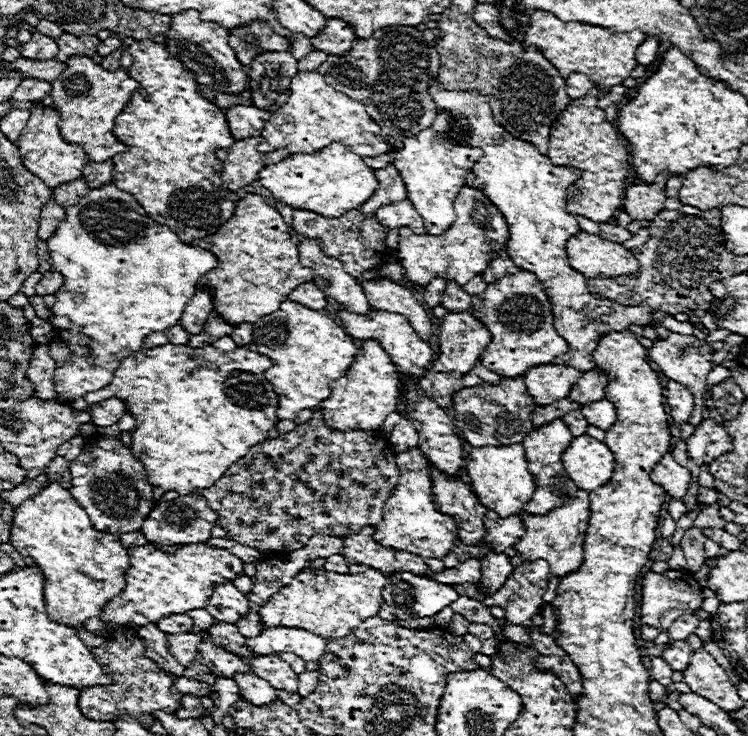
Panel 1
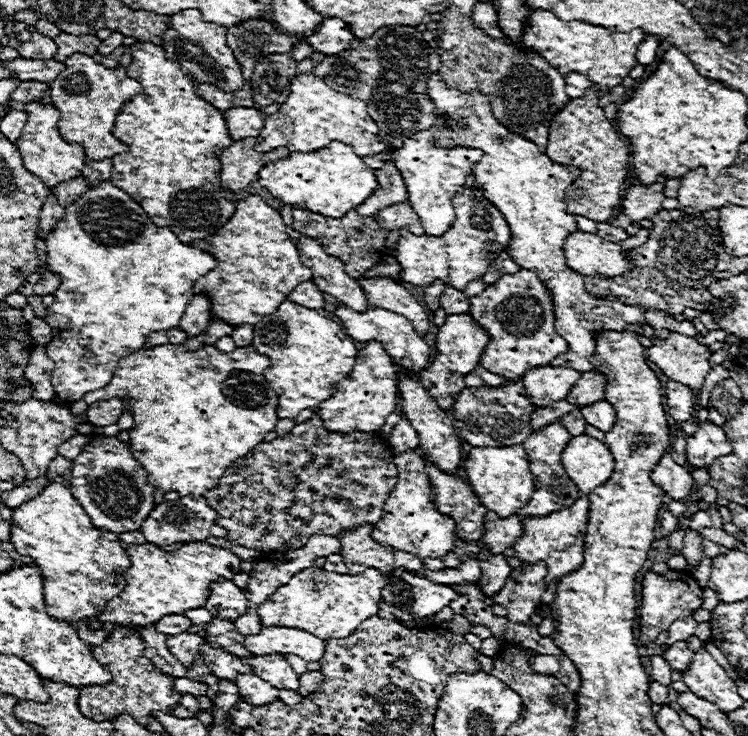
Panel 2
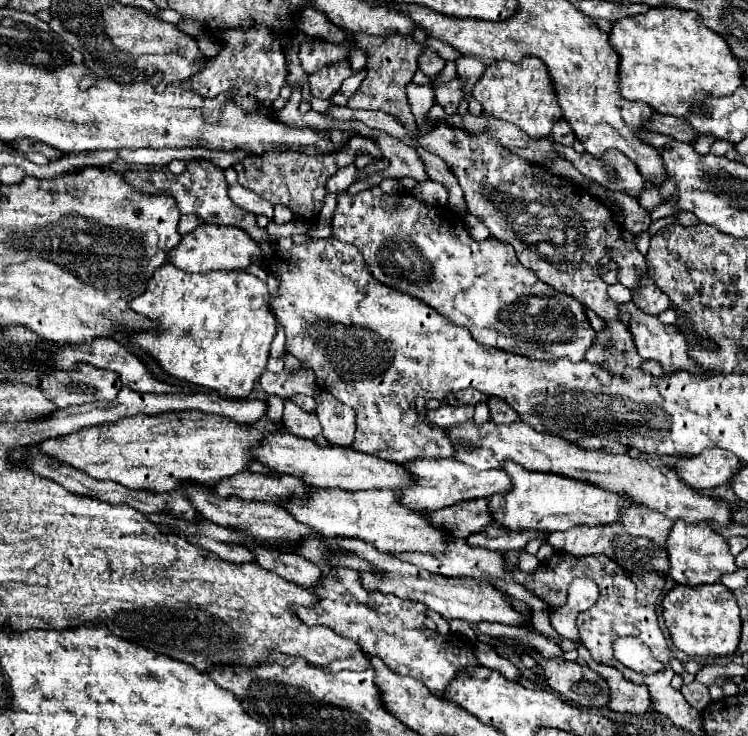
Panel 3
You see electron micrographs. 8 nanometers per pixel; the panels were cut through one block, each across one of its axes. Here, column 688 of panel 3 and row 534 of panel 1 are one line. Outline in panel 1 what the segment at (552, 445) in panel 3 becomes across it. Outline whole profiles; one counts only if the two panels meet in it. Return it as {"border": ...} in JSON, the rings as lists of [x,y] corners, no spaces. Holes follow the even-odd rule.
{"border":[[[488,510],[484,514],[484,526],[488,530],[484,542],[490,544],[494,552],[504,552],[524,536],[524,522],[520,520],[518,514],[500,518],[496,512]]]}

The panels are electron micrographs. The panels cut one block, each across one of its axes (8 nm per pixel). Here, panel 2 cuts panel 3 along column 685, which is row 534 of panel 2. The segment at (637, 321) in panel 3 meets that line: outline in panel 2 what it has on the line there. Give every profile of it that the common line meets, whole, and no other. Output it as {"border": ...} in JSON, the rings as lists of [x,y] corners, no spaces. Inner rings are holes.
{"border":[[[362,524],[354,530],[344,530],[338,534],[340,538],[340,556],[346,564],[364,564],[366,568],[376,568],[382,574],[392,572],[394,568],[404,568],[408,572],[416,572],[422,566],[422,560],[414,554],[394,550],[390,546],[382,546],[370,536],[370,524]]]}

